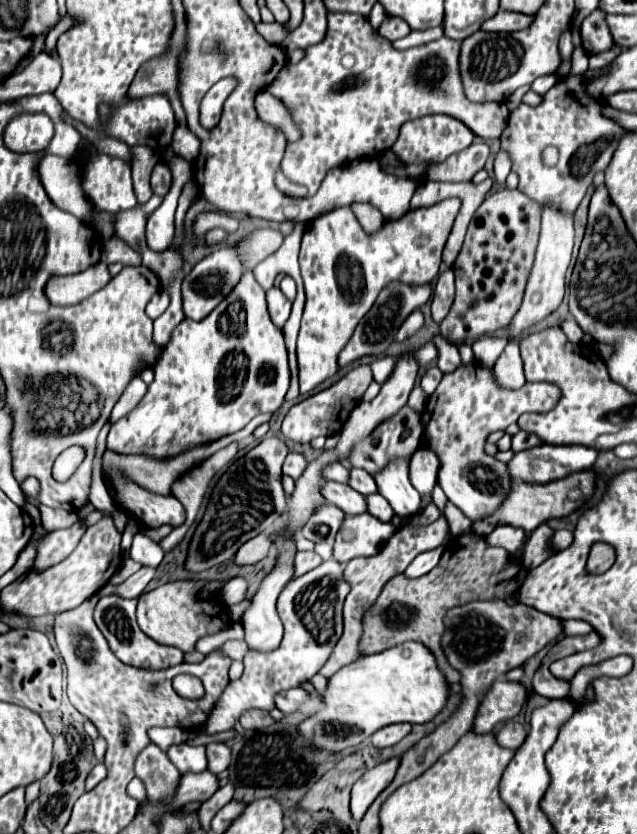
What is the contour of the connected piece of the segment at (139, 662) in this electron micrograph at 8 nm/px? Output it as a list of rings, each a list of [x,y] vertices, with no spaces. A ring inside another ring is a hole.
[[[117,594],[103,596],[95,606],[95,612],[93,612],[95,624],[103,632],[103,636],[107,638],[113,654],[121,662],[125,662],[129,666],[139,666],[139,668],[171,668],[175,664],[181,664],[183,662],[181,650],[177,650],[173,646],[157,644],[155,640],[151,640],[149,636],[145,636],[139,630],[139,626],[135,622],[135,606],[137,606],[137,600],[127,600],[127,598],[121,598]]]

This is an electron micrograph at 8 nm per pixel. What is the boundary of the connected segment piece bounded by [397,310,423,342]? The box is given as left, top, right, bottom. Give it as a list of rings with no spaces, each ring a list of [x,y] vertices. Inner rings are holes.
[[[415,310],[415,312],[409,314],[409,318],[401,324],[401,330],[397,332],[397,340],[403,342],[405,338],[413,336],[421,326],[423,326],[423,312],[421,312],[421,310]]]

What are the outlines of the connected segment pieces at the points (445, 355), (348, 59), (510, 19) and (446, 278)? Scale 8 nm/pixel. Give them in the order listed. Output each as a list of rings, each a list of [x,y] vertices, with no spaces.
[[[433,336],[431,342],[437,346],[439,350],[439,358],[437,358],[437,366],[441,372],[453,372],[457,370],[457,366],[461,366],[461,358],[459,358],[459,344],[451,344],[445,342],[441,336]]]
[[[329,12],[329,26],[325,38],[309,46],[305,50],[305,58],[299,64],[289,64],[285,66],[277,78],[267,86],[271,94],[275,94],[279,100],[283,100],[295,114],[295,120],[299,122],[303,130],[303,138],[297,144],[287,144],[285,158],[281,162],[283,174],[307,186],[309,196],[313,196],[325,178],[325,174],[331,168],[345,166],[355,158],[375,158],[393,142],[397,140],[399,128],[403,122],[421,118],[427,114],[449,114],[461,122],[465,122],[477,136],[481,138],[499,138],[503,128],[505,128],[505,118],[509,118],[509,110],[505,104],[495,104],[495,102],[485,102],[485,104],[475,104],[469,102],[463,94],[461,88],[461,78],[459,78],[459,46],[461,42],[451,40],[447,36],[433,40],[423,46],[415,46],[409,50],[395,50],[389,40],[381,38],[369,24],[365,16],[359,14],[335,14]]]
[[[499,10],[493,18],[489,18],[481,28],[485,32],[515,32],[529,28],[533,24],[533,16],[529,14],[519,14],[519,12],[507,12]]]
[[[447,270],[439,276],[437,286],[435,286],[435,294],[433,294],[433,302],[431,302],[431,312],[433,312],[435,322],[441,322],[443,316],[447,316],[447,312],[453,304],[453,296],[455,296],[453,272]]]

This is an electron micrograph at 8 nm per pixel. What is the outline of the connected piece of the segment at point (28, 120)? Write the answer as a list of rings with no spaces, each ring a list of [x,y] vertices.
[[[21,114],[5,128],[5,146],[13,152],[39,152],[53,138],[53,122],[47,114]]]

